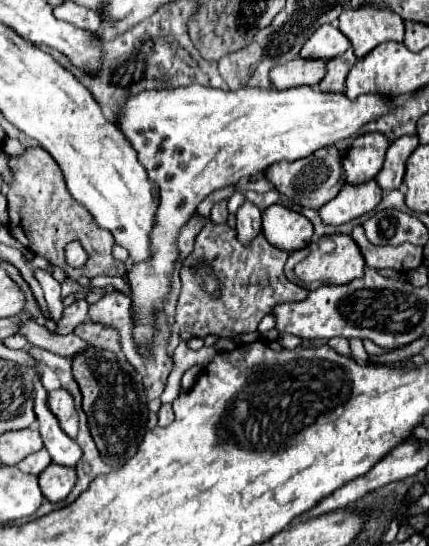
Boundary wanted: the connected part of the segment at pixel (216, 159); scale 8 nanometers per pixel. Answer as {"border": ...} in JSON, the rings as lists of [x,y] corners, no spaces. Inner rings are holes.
{"border":[[[190,84],[176,90],[146,90],[136,96],[130,96],[124,104],[120,116],[120,128],[130,140],[132,148],[138,152],[140,162],[148,170],[150,180],[158,184],[160,204],[156,210],[156,224],[152,230],[152,258],[150,262],[134,264],[128,272],[128,280],[134,294],[134,316],[138,318],[134,328],[134,338],[138,344],[148,344],[154,332],[154,304],[158,298],[164,298],[170,290],[170,274],[176,268],[178,260],[178,232],[180,226],[196,212],[198,204],[214,190],[238,184],[244,176],[254,176],[276,162],[294,162],[314,154],[316,150],[334,146],[346,138],[352,138],[360,132],[362,126],[374,122],[394,110],[396,104],[390,96],[384,94],[362,94],[358,100],[350,100],[342,92],[322,92],[312,86],[296,86],[290,90],[276,88],[244,88],[244,90],[216,90],[210,86]]]}

